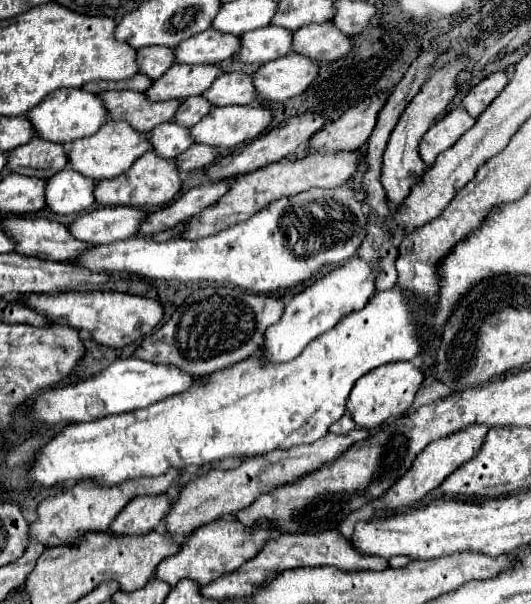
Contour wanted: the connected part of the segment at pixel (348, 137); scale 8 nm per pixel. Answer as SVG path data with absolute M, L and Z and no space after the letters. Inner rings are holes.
M379 92L371 98L365 98L361 104L347 110L339 120L327 124L319 134L315 134L315 138L311 138L309 150L339 152L361 148L375 128L377 116L387 102L387 94L389 92Z

